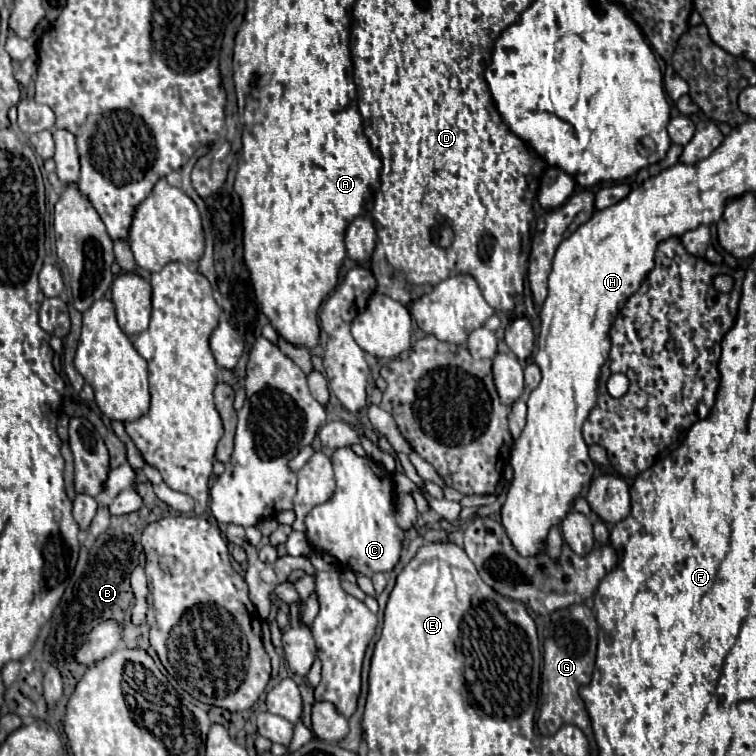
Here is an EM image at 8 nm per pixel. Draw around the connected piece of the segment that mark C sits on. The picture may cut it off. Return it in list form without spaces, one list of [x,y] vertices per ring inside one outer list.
[[[337,448],[331,456],[333,460],[333,470],[335,470],[335,482],[337,482],[337,490],[331,496],[331,500],[327,500],[325,504],[315,506],[307,518],[307,536],[309,542],[313,544],[313,548],[317,550],[325,550],[331,556],[335,556],[343,568],[353,570],[355,574],[361,572],[365,576],[373,576],[375,572],[387,572],[391,570],[397,560],[399,560],[399,552],[401,552],[401,540],[403,540],[403,530],[399,528],[399,524],[395,522],[395,510],[393,510],[393,484],[383,484],[383,470],[381,466],[377,466],[371,458],[361,458],[357,456],[351,448]]]

